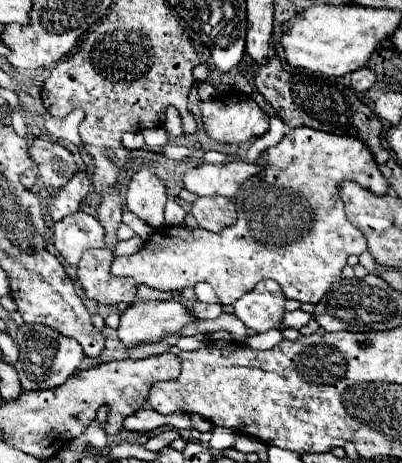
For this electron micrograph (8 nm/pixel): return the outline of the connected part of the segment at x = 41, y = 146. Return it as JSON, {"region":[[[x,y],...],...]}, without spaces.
{"region":[[[34,139],[28,153],[36,163],[38,177],[50,189],[64,187],[70,181],[70,177],[74,177],[76,173],[74,155],[54,141]]]}

